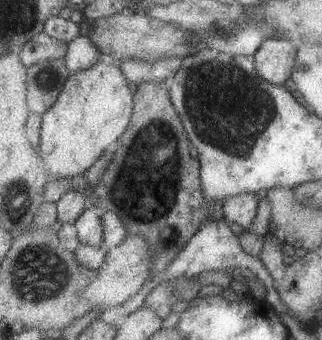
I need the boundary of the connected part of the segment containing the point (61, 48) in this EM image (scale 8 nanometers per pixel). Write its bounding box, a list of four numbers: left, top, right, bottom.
[19,31,70,67]

